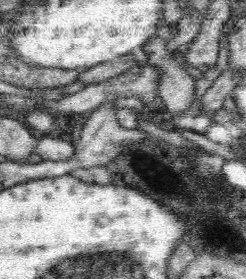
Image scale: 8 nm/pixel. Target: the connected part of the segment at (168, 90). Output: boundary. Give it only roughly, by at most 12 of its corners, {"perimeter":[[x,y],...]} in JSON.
{"perimeter":[[164,36],[141,49],[161,70],[157,92],[172,113],[193,105],[196,79],[168,53]]}

